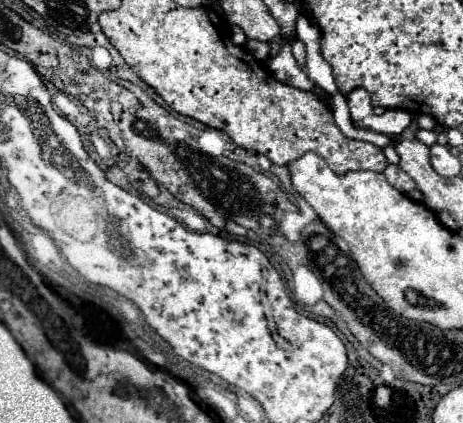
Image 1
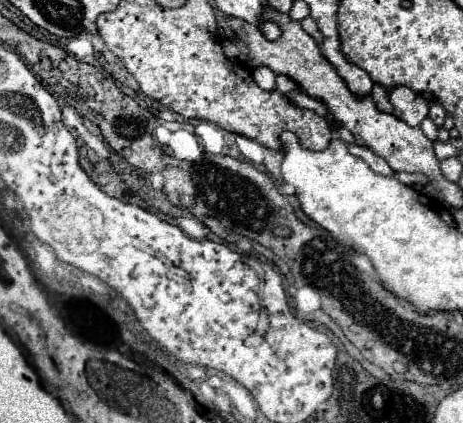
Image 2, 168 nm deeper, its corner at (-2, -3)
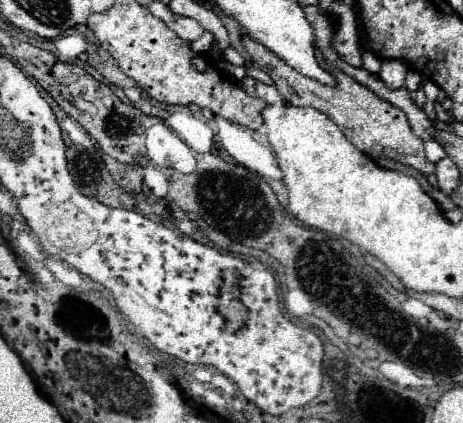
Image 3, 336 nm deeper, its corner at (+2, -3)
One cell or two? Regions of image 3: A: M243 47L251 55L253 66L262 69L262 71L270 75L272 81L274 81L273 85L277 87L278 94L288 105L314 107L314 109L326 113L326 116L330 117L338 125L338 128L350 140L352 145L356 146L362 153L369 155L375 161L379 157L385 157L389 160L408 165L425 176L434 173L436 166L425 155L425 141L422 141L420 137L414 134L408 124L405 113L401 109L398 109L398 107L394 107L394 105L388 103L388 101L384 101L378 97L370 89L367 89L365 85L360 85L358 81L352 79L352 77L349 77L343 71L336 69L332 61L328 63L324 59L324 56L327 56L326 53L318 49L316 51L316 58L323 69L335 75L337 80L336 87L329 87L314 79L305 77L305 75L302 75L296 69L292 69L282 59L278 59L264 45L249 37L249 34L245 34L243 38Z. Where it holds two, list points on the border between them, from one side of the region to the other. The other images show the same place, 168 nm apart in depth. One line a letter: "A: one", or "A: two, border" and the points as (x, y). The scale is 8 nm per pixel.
A: one

